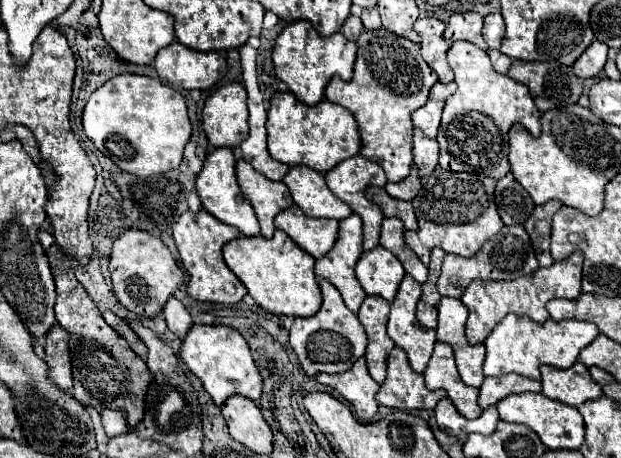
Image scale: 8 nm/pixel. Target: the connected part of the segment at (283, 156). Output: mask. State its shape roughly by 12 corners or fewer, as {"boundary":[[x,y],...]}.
{"boundary":[[291,91],[267,111],[275,161],[327,173],[359,153],[353,115]]}

